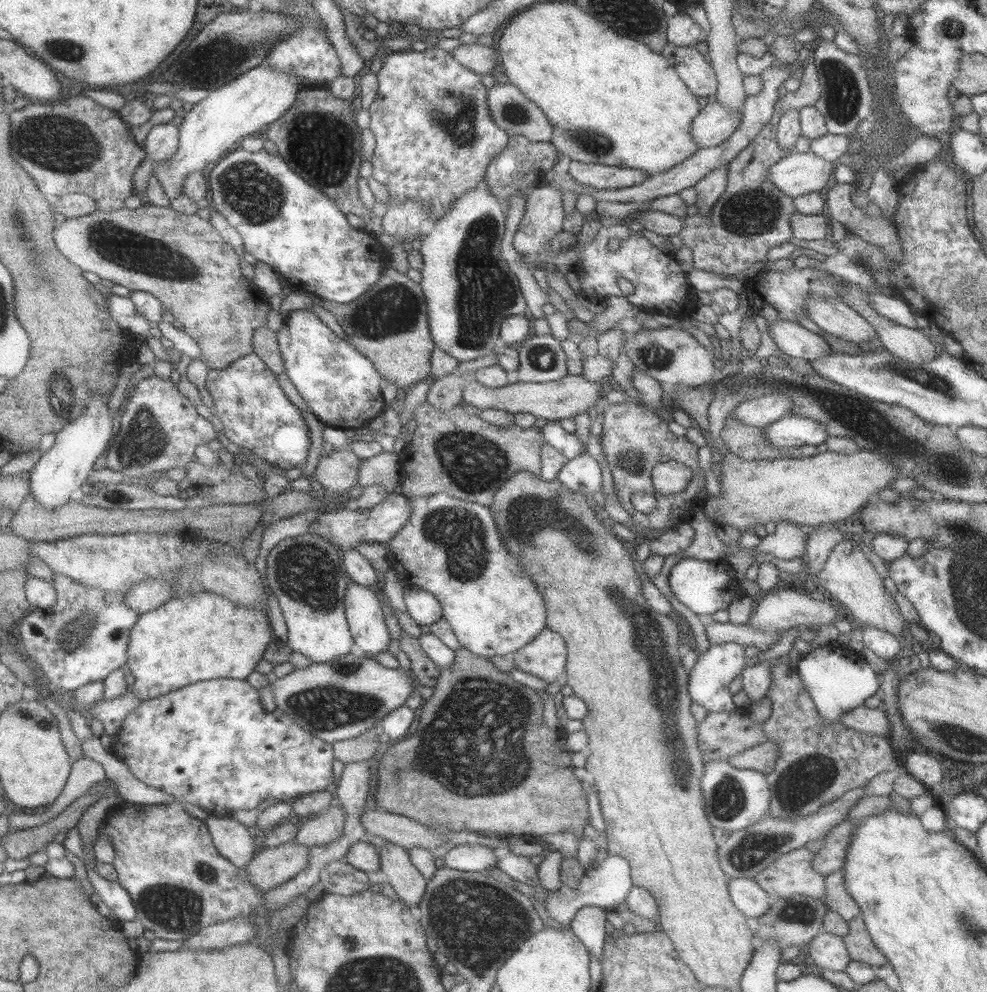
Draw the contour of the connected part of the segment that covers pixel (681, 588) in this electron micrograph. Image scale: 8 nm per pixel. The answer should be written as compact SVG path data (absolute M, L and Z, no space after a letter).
M684 556L672 568L669 585L676 598L698 615L713 615L719 610L727 610L736 597L744 595L739 580L729 573L726 558L709 561Z

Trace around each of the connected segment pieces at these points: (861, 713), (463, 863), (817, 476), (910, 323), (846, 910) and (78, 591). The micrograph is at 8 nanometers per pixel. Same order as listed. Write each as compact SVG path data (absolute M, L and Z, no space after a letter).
M860 705L847 710L839 720L848 728L860 732L874 733L883 737L890 735L891 722L881 707L876 709Z
M475 843L454 847L447 853L446 858L448 867L468 872L484 873L500 864L496 851L492 847Z
M860 448L854 454L838 454L832 451L819 452L816 456L811 457L800 457L800 458L775 458L775 459L760 459L760 460L748 460L745 458L740 458L737 454L734 454L730 449L728 449L720 458L720 476L719 484L720 486L716 491L709 491L708 496L702 502L703 511L709 516L709 518L714 522L716 526L727 524L728 526L733 526L737 528L742 533L744 532L755 532L757 524L766 525L768 522L782 522L787 520L788 522L793 522L799 525L810 525L813 529L821 526L823 524L846 524L850 526L855 520L856 512L868 502L876 500L876 496L879 490L884 487L889 487L889 482L898 476L897 468L885 458L870 452L869 450L863 450Z
M870 292L869 301L872 308L875 308L878 314L885 316L888 320L900 326L918 329L918 324L914 319L915 314L906 300L883 293Z
M843 871L825 876L826 896L823 897L823 900L830 911L837 912L844 920L849 921L861 914L861 908L845 891L843 878Z
M58 574L55 587L59 592L54 616L38 616L38 608L20 625L23 649L41 668L52 690L78 692L84 686L105 681L118 667L128 665L132 632L142 613L127 604L128 592L105 592L101 588L84 586L81 582Z

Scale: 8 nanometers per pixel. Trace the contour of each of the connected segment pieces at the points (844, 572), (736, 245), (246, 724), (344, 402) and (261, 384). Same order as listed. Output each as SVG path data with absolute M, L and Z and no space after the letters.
M847 536L832 547L823 569L816 576L816 582L834 596L834 600L844 607L849 617L857 618L864 626L874 626L900 638L908 628L907 622L882 580L882 576L866 557L857 540L854 540L854 536Z
M767 123L762 132L728 165L727 188L712 208L712 214L708 218L700 218L698 215L682 218L683 225L677 235L692 250L694 269L720 276L737 276L750 269L756 261L765 260L770 247L788 241L793 236L790 218L797 213L794 199L784 195L768 181L770 168L792 151L778 147L778 128L770 127Z
M220 678L196 682L196 684L186 686L186 688L176 690L176 692L168 694L168 696L145 700L124 721L121 733L115 739L115 743L112 746L112 752L117 758L125 762L129 766L129 770L147 785L168 792L168 794L175 796L180 802L189 802L190 804L201 806L212 815L222 817L230 817L236 814L236 812L242 812L242 810L260 808L260 804L264 800L270 800L270 798L290 800L291 798L299 798L311 792L331 790L334 789L334 780L336 780L336 772L334 772L334 762L336 762L334 743L316 736L311 730L306 730L295 718L292 718L280 708L270 712L264 706L264 702L262 702L260 689L254 687L248 680Z
M311 309L292 311L279 332L289 378L298 388L311 412L325 426L367 431L370 423L386 410L382 392L385 378L375 362L350 340L345 340Z
M255 352L239 358L225 369L212 369L207 382L217 416L222 420L224 432L240 447L256 453L260 461L277 464L289 474L308 460L312 450L310 426L304 414L280 386L280 378L268 363Z

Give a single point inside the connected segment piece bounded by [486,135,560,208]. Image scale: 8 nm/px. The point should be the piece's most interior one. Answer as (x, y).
(525, 162)

